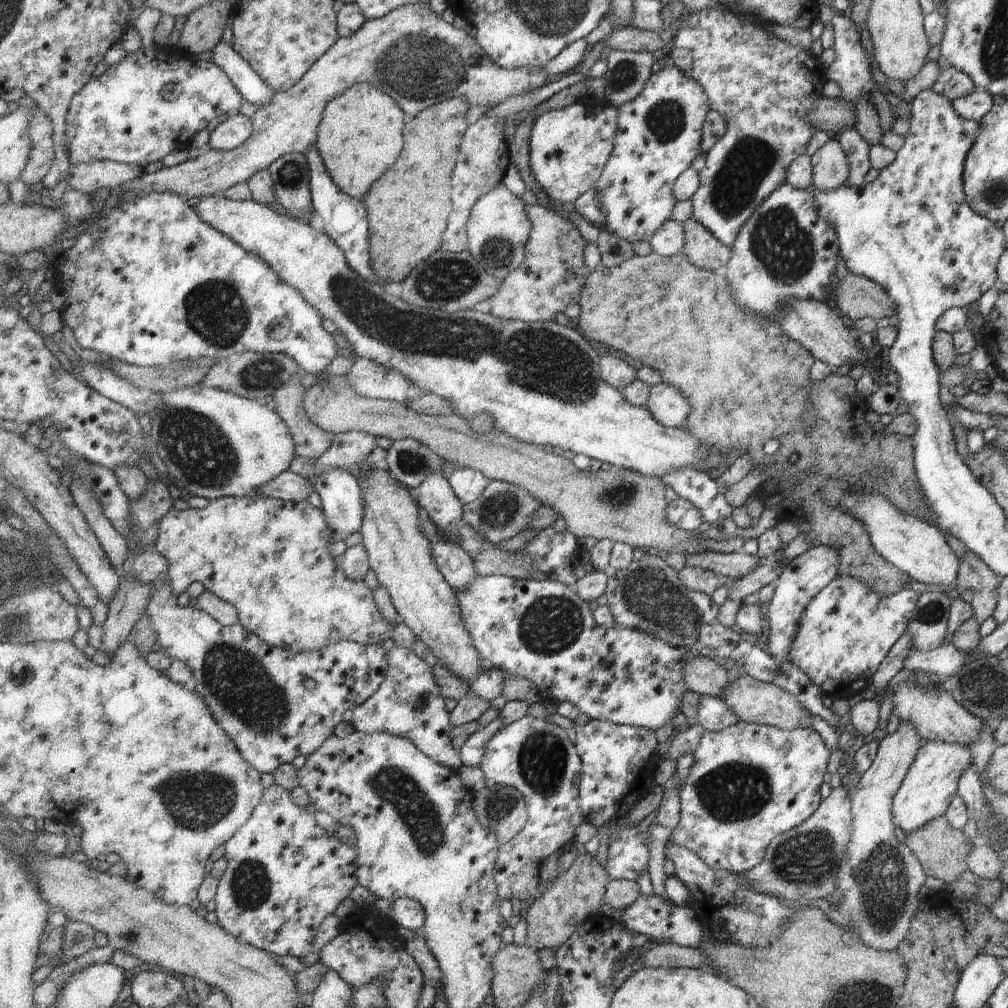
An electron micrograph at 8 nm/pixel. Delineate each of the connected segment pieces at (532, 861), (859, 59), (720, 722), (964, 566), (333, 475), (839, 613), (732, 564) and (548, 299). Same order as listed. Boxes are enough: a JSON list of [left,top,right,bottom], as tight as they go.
[[479,715,584,904],[825,11,875,104],[694,695,737,732],[951,552,999,622],[313,468,365,537],[787,576,918,700],[685,551,758,579],[489,204,593,322]]

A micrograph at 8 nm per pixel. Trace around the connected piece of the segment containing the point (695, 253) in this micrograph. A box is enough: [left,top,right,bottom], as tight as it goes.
[683,219,732,272]

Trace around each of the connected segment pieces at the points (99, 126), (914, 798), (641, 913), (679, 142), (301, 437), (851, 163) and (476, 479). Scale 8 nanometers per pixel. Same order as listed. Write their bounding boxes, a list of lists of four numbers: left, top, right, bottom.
[[66,48,244,168],[892,741,971,834],[621,893,705,949],[573,66,711,243],[272,376,335,460],[837,128,870,186],[447,467,492,505]]

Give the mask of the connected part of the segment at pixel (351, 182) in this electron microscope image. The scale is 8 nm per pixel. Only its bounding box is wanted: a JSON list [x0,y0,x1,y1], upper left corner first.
[315,82,405,201]

